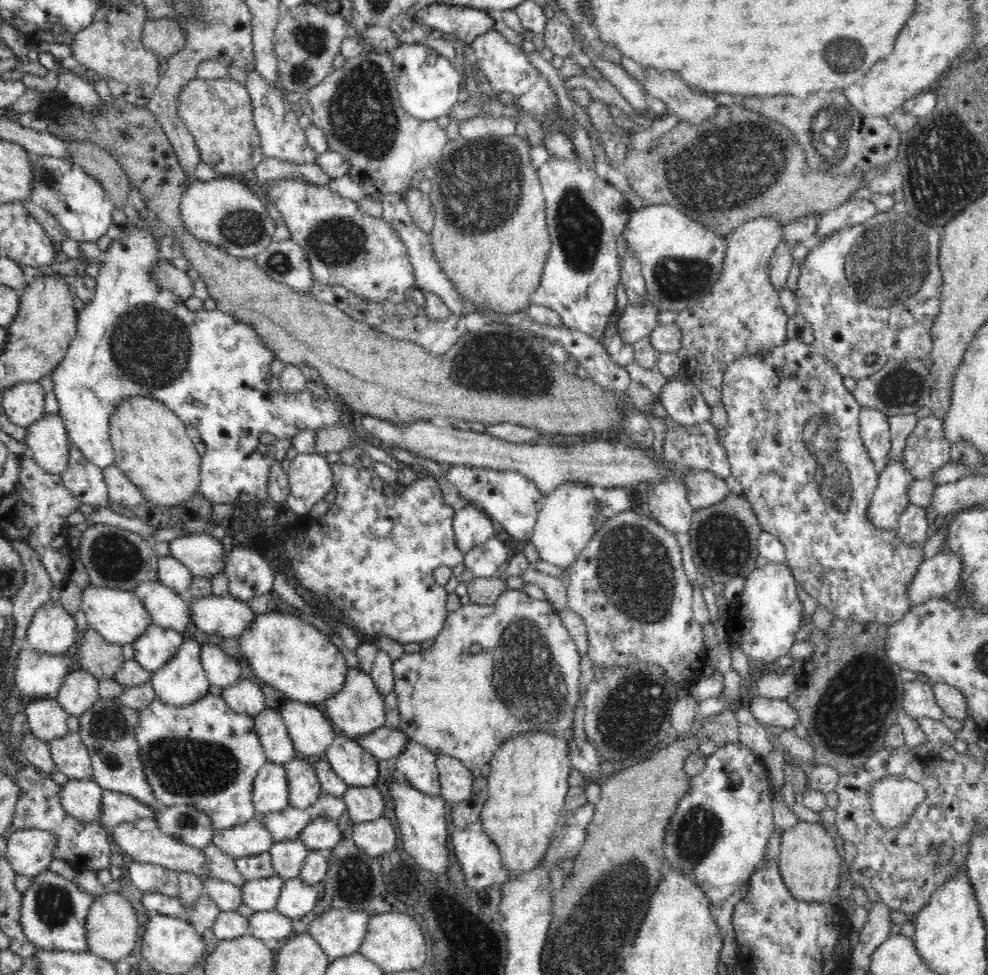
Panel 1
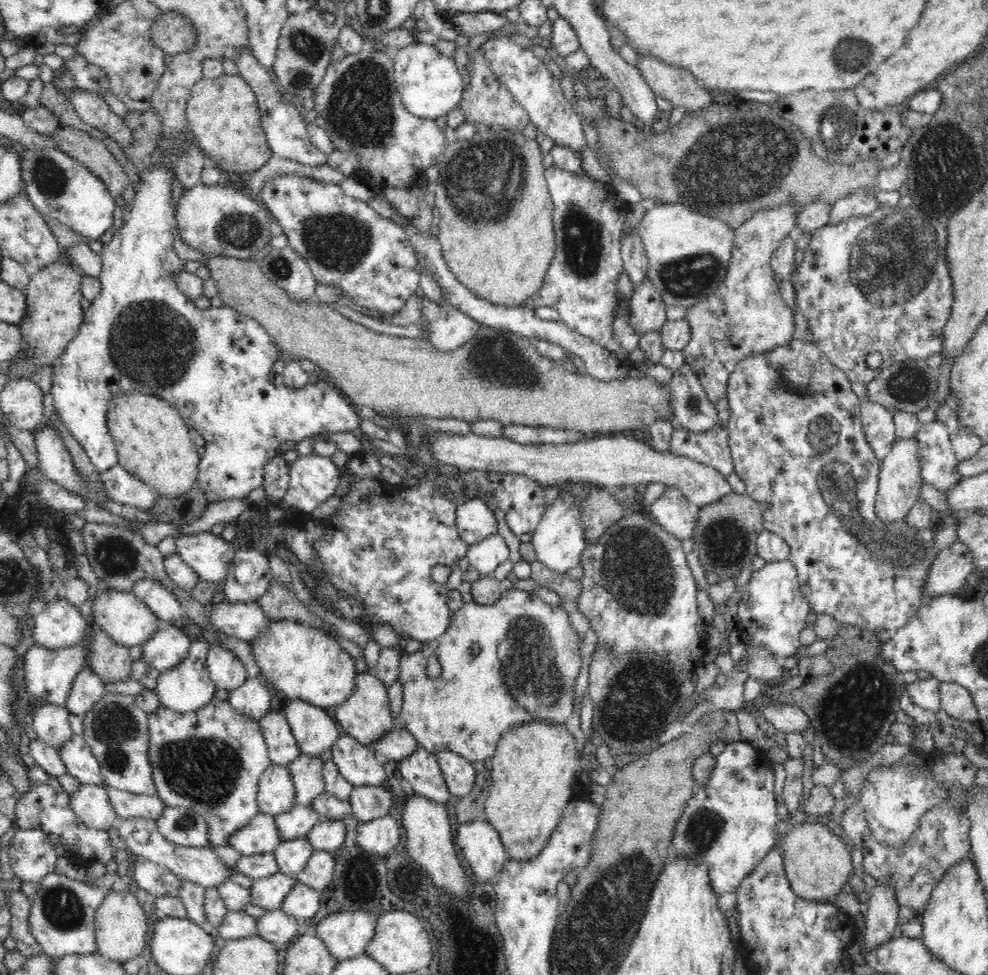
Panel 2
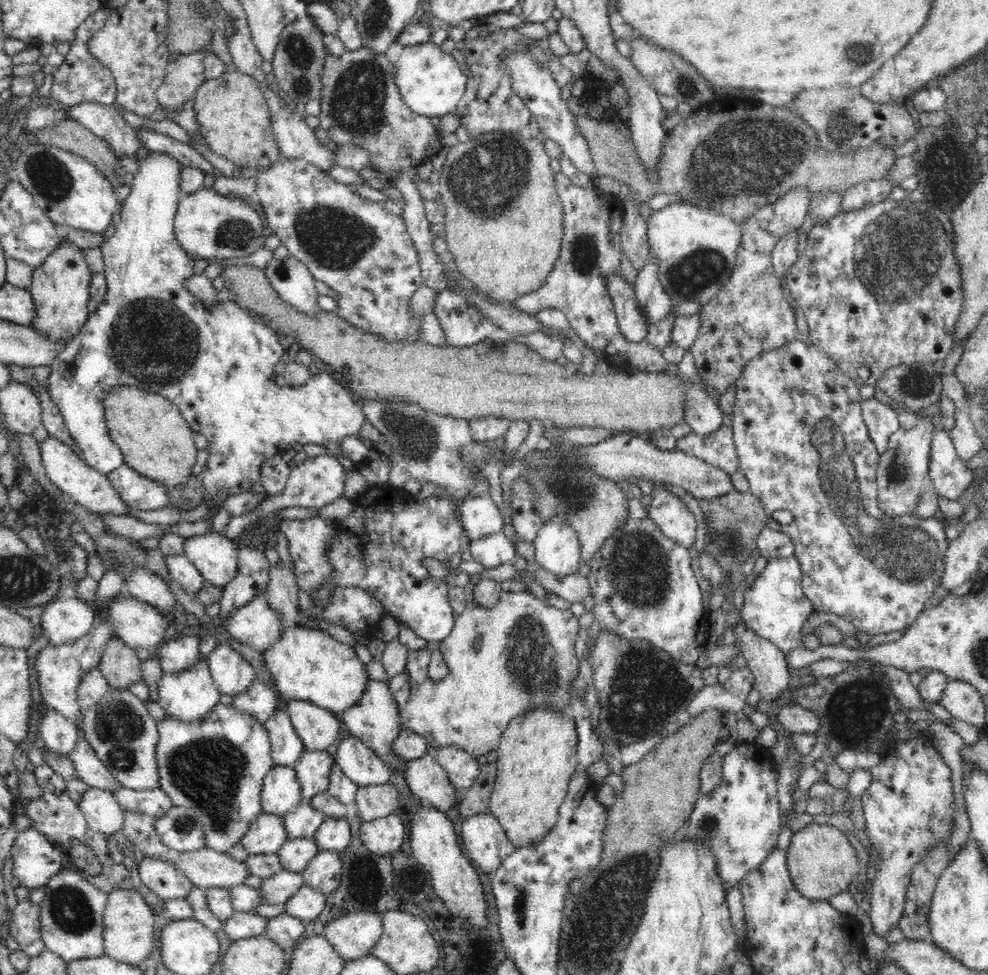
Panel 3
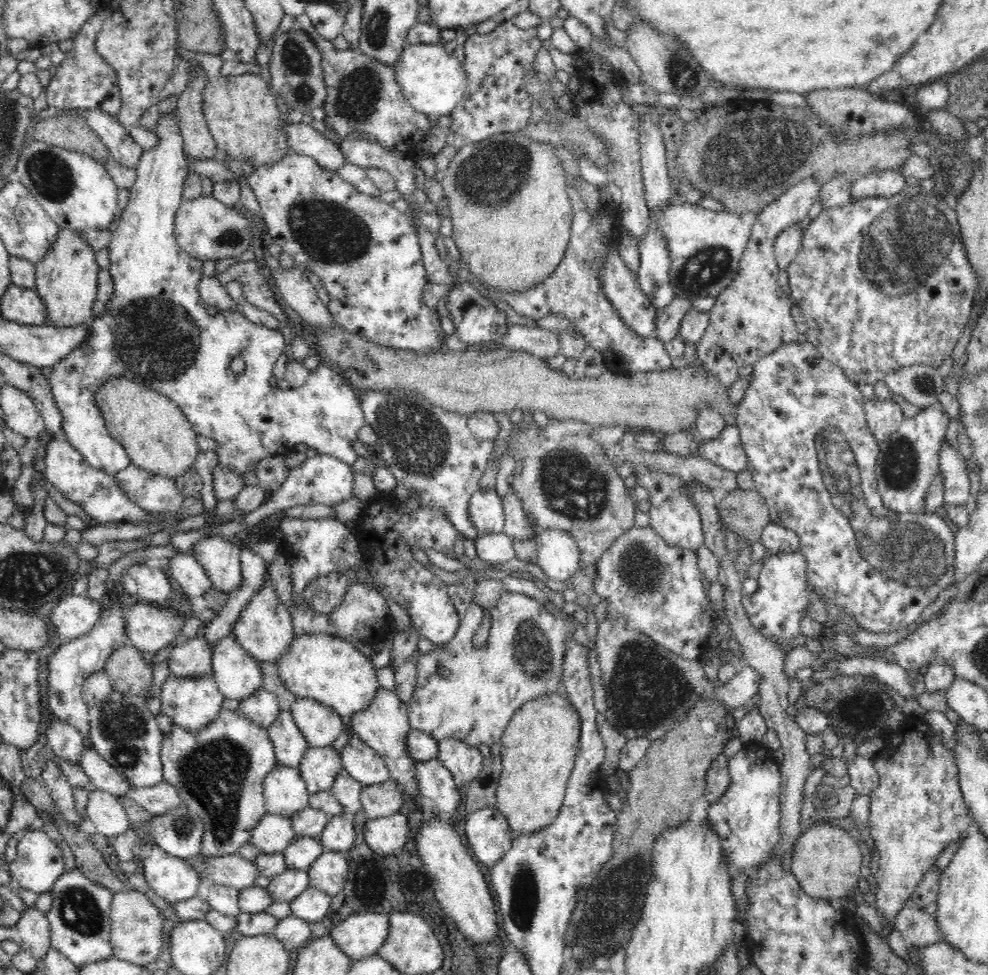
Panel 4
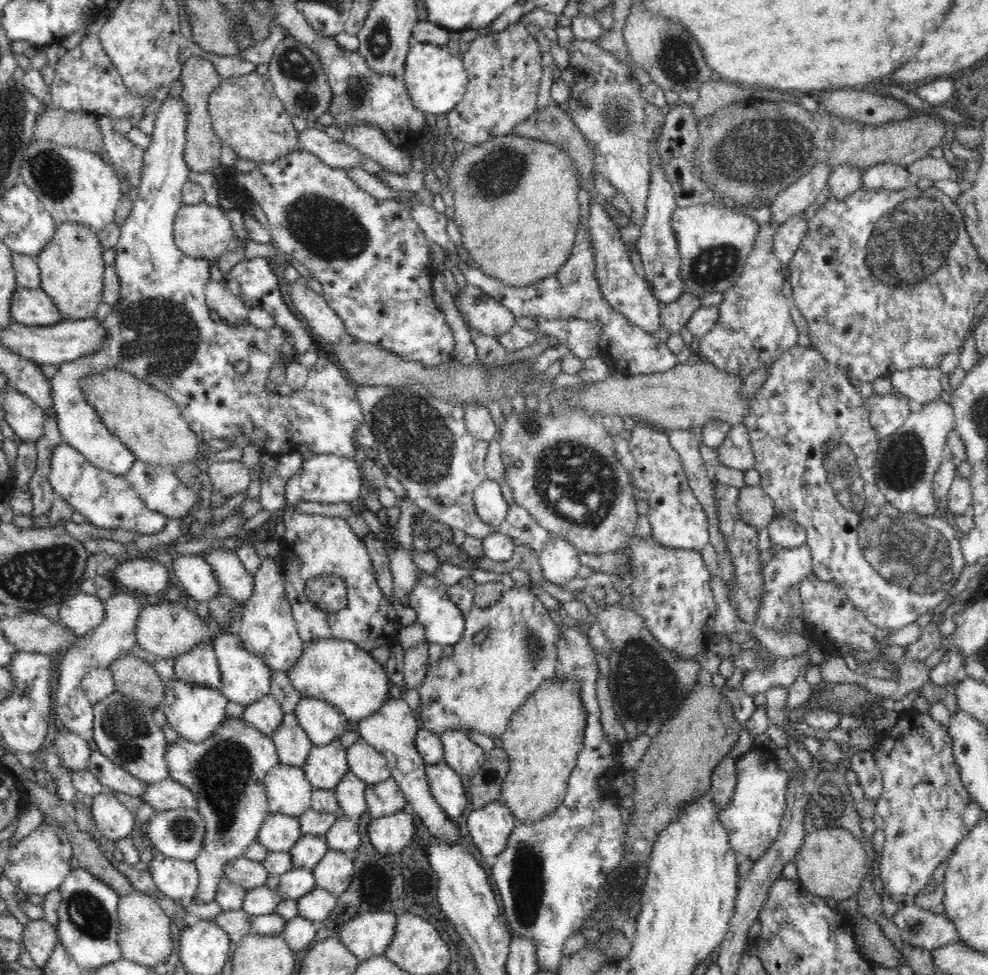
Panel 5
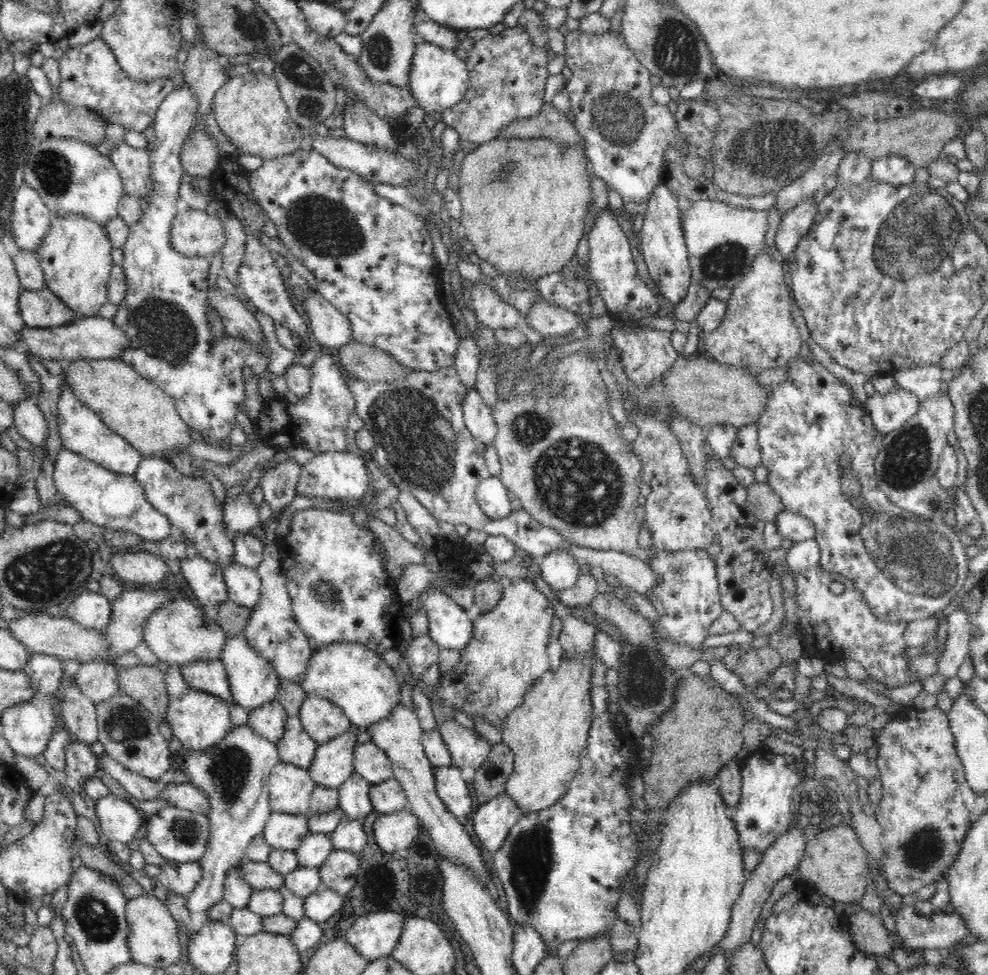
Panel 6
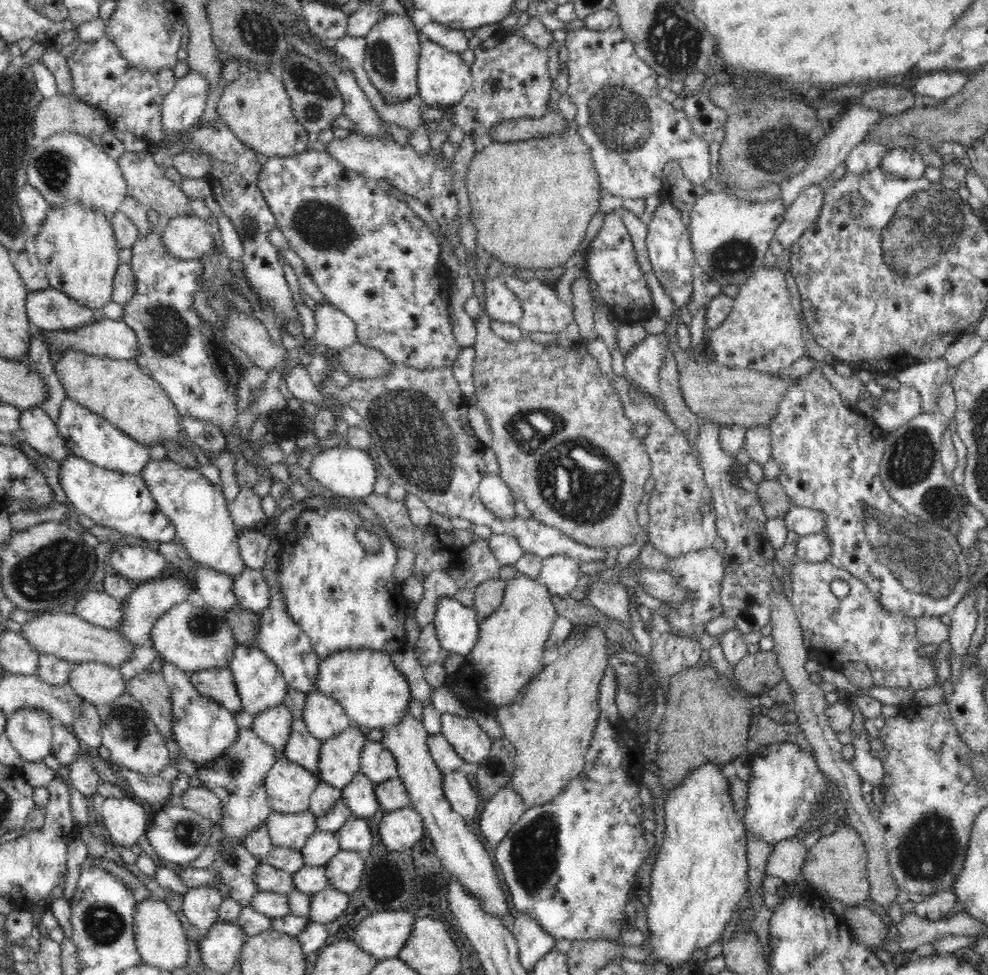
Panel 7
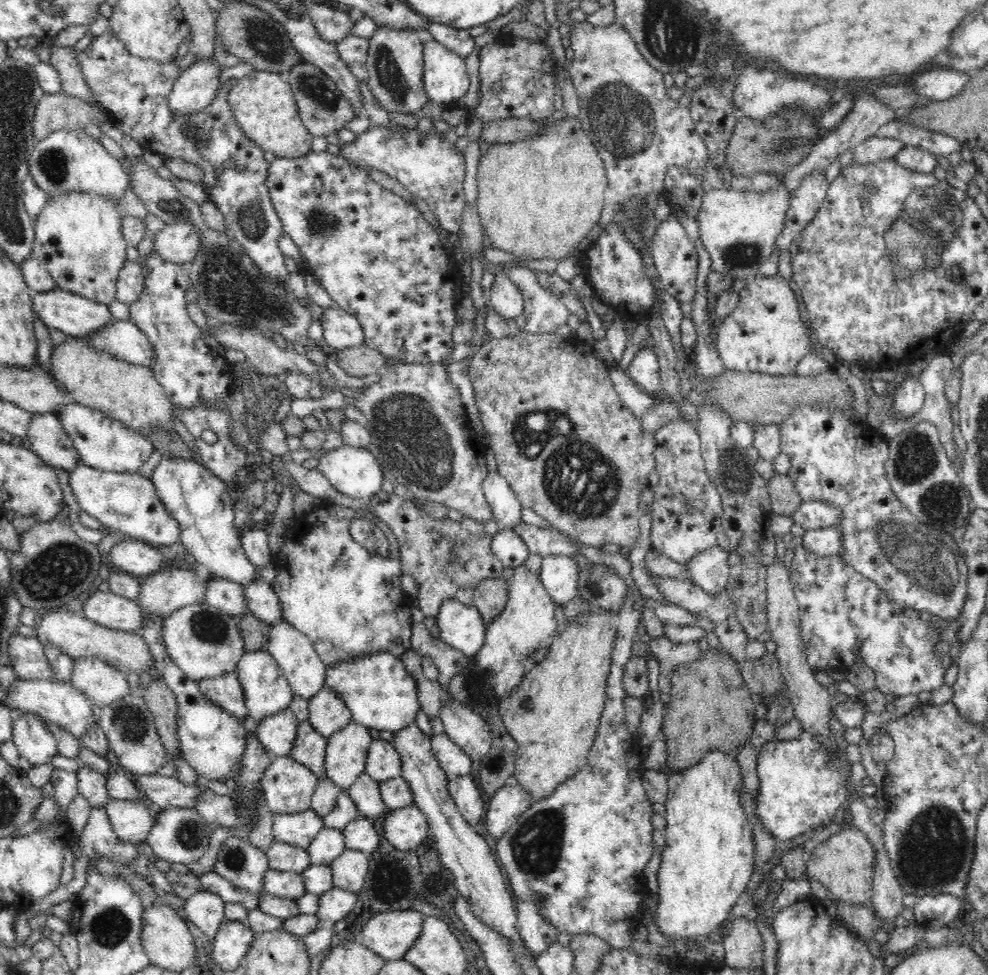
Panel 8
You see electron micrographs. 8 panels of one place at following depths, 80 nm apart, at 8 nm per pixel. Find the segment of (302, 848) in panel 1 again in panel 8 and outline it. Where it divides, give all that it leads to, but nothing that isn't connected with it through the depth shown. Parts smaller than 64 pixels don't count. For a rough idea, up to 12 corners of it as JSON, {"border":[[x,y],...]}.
{"border":[[324,827],[305,849],[329,865],[347,848],[341,829]]}

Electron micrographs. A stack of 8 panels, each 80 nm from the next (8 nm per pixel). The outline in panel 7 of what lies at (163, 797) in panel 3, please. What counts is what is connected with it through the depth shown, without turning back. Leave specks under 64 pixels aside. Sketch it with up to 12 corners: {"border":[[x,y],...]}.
{"border":[[198,784],[181,795],[180,806],[214,824],[223,817],[220,799]]}

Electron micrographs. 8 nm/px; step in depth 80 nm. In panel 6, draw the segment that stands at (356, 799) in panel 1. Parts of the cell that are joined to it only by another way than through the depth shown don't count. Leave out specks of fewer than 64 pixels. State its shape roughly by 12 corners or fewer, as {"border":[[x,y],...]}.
{"border":[[394,777],[371,784],[369,797],[379,815],[409,808]]}

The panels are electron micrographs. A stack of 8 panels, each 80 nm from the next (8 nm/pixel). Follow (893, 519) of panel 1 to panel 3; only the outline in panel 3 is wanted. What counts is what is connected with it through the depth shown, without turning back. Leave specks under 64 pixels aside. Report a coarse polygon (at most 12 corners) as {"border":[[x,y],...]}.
{"border":[[920,414],[890,436],[876,468],[885,516],[914,514],[933,488],[932,433]]}

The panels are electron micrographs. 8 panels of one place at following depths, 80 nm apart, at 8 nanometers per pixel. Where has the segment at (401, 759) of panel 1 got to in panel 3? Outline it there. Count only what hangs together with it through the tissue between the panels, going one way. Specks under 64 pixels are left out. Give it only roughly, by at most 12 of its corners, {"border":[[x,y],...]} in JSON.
{"border":[[434,753],[407,760],[416,797],[445,813],[456,790]]}

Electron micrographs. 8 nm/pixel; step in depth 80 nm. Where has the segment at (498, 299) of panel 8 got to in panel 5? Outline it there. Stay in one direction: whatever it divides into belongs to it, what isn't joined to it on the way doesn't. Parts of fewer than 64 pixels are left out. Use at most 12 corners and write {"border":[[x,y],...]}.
{"border":[[477,286],[453,299],[469,331],[498,339],[512,311]]}

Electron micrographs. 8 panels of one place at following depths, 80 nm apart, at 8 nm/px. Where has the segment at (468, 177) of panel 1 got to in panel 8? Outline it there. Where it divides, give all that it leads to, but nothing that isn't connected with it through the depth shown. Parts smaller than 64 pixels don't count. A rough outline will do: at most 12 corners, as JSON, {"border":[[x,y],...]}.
{"border":[[578,118],[478,164],[494,249],[561,261],[600,220],[606,167]]}

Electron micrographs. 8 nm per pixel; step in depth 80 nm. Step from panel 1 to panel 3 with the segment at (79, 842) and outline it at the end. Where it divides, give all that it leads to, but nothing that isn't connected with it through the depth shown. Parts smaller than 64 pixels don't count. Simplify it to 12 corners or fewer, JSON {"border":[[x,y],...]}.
{"border":[[47,764],[33,776],[39,799],[24,801],[30,828],[55,845],[79,840],[104,860],[108,835],[89,828],[66,779]]}

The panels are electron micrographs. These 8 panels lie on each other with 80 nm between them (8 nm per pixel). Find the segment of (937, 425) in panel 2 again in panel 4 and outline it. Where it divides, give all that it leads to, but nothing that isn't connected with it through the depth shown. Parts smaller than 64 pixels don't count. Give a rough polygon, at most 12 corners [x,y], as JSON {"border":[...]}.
{"border":[[941,442],[945,504],[965,506],[970,478],[963,456]]}

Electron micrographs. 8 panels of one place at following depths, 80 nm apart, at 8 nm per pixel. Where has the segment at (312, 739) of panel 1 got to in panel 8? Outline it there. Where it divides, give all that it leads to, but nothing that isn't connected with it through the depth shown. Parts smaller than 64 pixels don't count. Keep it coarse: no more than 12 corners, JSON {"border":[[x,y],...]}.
{"border":[[331,689],[308,700],[309,722],[324,738],[352,722]]}

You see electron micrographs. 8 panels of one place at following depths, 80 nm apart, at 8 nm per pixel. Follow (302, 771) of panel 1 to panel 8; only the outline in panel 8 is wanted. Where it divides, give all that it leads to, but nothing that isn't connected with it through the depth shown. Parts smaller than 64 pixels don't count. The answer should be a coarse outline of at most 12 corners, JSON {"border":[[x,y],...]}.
{"border":[[355,721],[328,737],[325,777],[346,790],[373,740]]}

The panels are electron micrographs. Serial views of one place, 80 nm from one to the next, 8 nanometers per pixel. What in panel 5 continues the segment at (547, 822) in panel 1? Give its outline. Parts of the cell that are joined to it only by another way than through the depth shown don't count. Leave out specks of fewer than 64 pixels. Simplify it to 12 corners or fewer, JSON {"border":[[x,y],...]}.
{"border":[[544,682],[502,734],[516,824],[564,802],[588,714],[579,684]]}

